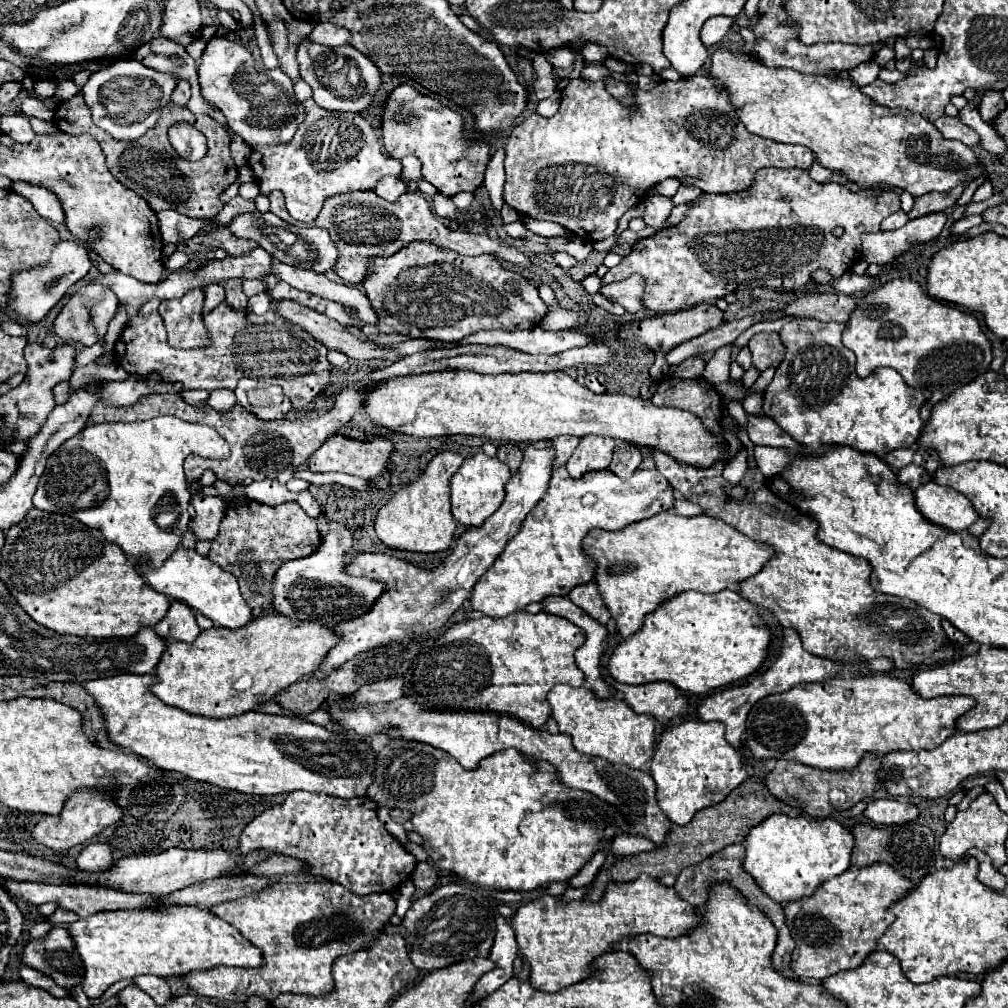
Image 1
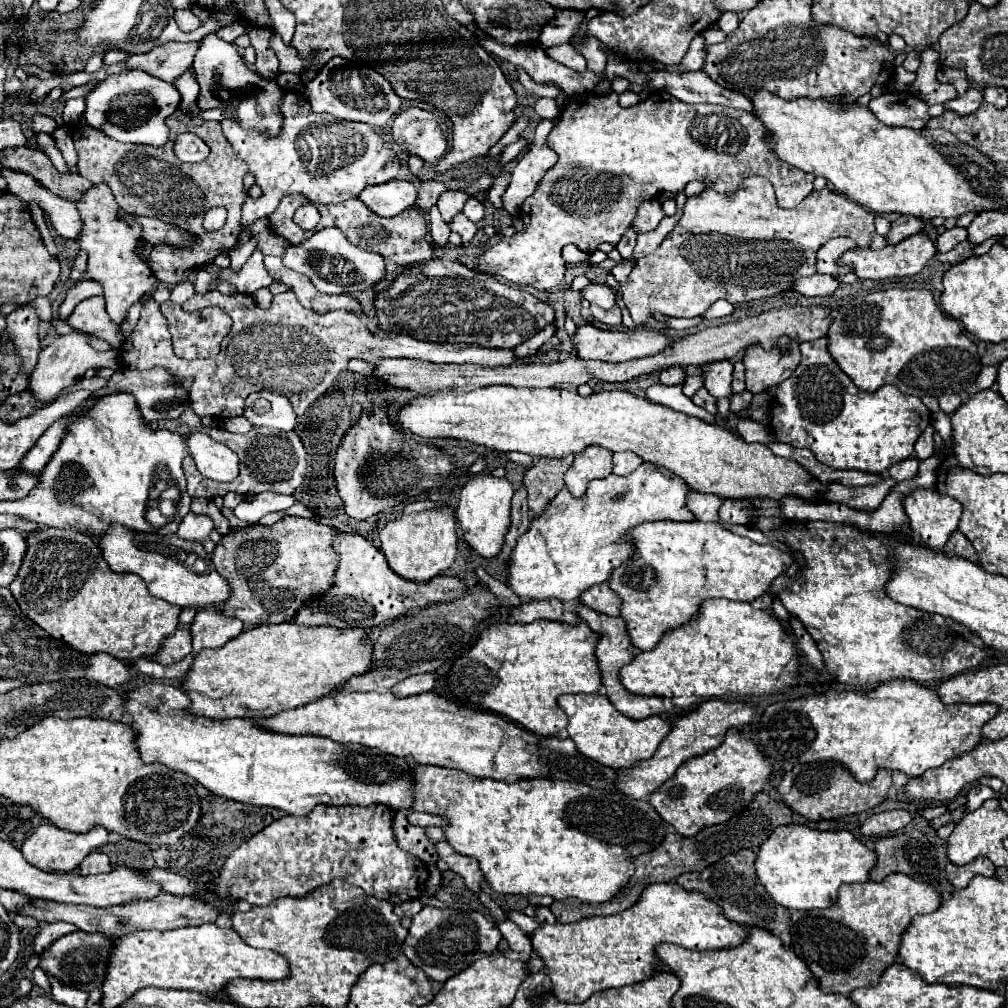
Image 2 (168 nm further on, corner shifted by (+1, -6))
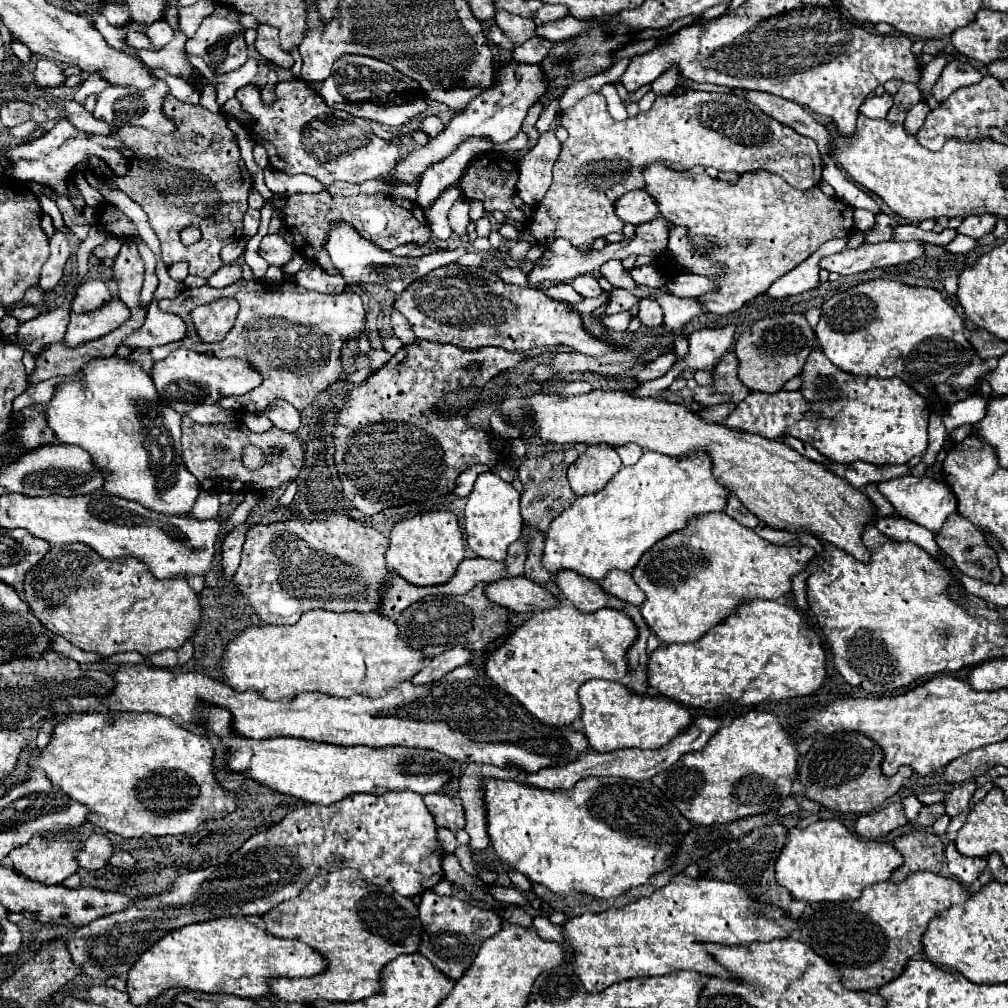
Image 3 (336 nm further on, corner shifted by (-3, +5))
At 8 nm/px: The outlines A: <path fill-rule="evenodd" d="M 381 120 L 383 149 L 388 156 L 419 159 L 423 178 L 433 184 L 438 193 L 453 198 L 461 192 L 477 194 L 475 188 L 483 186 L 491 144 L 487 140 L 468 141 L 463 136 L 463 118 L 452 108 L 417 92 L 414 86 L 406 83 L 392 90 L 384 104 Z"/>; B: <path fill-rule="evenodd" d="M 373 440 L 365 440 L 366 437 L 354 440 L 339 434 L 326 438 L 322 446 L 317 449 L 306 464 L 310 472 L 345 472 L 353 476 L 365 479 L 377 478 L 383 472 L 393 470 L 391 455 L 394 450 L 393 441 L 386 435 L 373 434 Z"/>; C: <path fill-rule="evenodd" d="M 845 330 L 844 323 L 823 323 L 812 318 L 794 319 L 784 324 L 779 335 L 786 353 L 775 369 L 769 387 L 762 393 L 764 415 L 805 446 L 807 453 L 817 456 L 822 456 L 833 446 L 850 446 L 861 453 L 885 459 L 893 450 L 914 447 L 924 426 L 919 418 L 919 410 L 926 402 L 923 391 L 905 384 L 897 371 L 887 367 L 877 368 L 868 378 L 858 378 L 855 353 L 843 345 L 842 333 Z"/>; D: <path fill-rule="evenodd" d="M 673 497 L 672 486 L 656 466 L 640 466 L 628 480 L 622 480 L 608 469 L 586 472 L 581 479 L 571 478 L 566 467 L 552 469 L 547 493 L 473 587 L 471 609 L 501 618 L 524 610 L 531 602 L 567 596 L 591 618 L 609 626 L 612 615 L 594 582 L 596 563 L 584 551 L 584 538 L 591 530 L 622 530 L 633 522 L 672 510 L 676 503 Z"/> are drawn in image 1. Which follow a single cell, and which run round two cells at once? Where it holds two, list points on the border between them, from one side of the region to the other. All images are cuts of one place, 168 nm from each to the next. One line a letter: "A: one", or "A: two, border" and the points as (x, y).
A: one
B: one
C: one
D: two, border (593, 581), (577, 585), (568, 594), (568, 597)

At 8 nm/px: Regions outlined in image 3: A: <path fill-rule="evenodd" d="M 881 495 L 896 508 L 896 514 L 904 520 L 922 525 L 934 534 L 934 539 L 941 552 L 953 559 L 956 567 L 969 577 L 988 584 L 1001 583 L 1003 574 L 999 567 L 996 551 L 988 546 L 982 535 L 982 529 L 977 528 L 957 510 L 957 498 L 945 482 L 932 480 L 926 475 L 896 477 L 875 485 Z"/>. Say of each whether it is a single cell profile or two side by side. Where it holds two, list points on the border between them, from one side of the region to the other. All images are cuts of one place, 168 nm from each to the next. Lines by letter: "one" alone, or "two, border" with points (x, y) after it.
A: two, border (956, 510), (952, 511), (945, 518), (934, 534)

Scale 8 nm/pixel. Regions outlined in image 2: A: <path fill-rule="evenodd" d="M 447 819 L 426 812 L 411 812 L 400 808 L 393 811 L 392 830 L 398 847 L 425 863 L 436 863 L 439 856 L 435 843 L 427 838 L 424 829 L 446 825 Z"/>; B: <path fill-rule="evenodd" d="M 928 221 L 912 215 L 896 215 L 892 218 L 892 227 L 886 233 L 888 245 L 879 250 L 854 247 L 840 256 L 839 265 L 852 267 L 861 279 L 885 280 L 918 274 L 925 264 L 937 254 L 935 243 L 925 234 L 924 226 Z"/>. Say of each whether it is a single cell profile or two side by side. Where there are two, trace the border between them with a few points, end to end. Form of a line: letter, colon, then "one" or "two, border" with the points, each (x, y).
A: two, border (409, 811), (406, 817), (407, 820), (412, 825), (420, 826), (423, 829)
B: two, border (921, 231), (904, 239), (888, 245)

